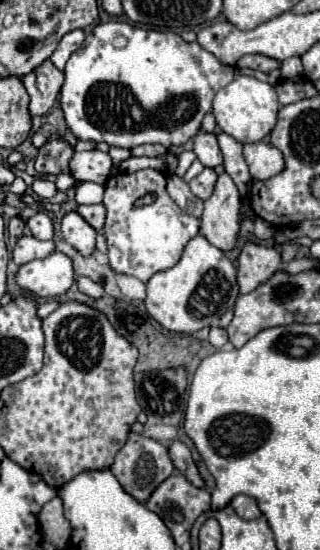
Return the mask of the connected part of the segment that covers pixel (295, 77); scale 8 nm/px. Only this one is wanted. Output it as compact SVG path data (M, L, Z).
M293 56L293 58L287 58L281 62L281 78L285 80L291 80L291 82L299 82L303 70L299 68L299 58Z

